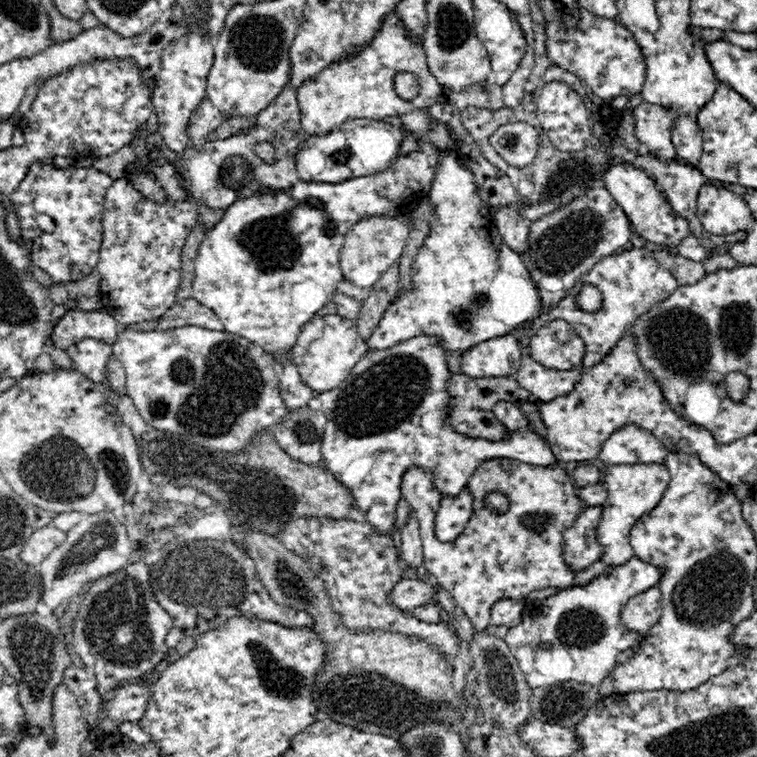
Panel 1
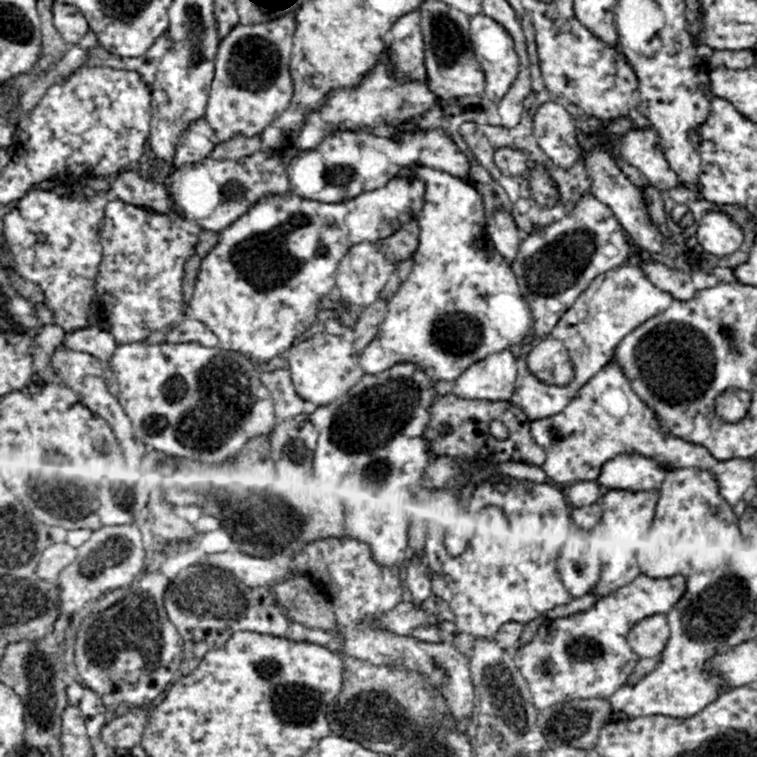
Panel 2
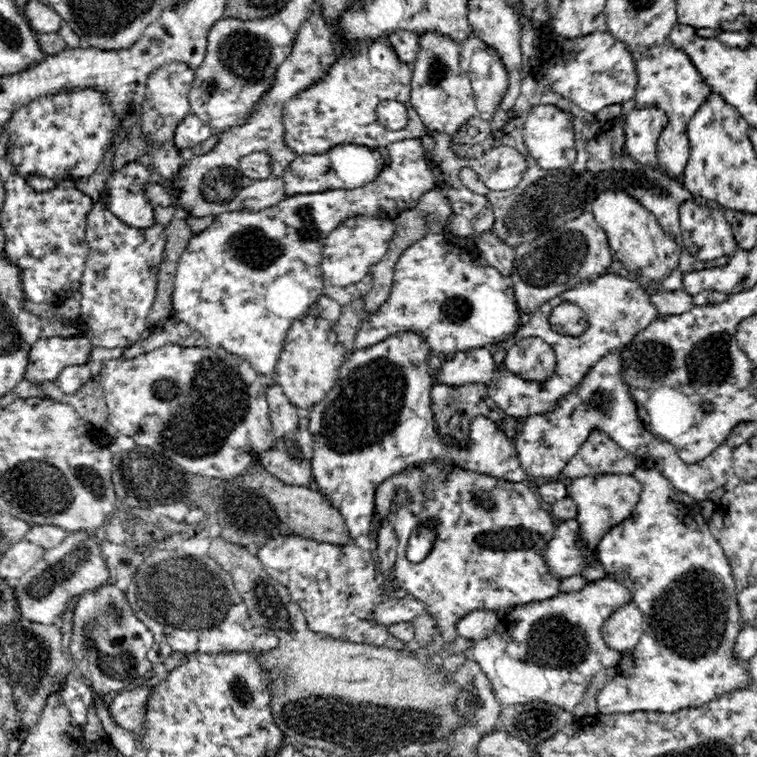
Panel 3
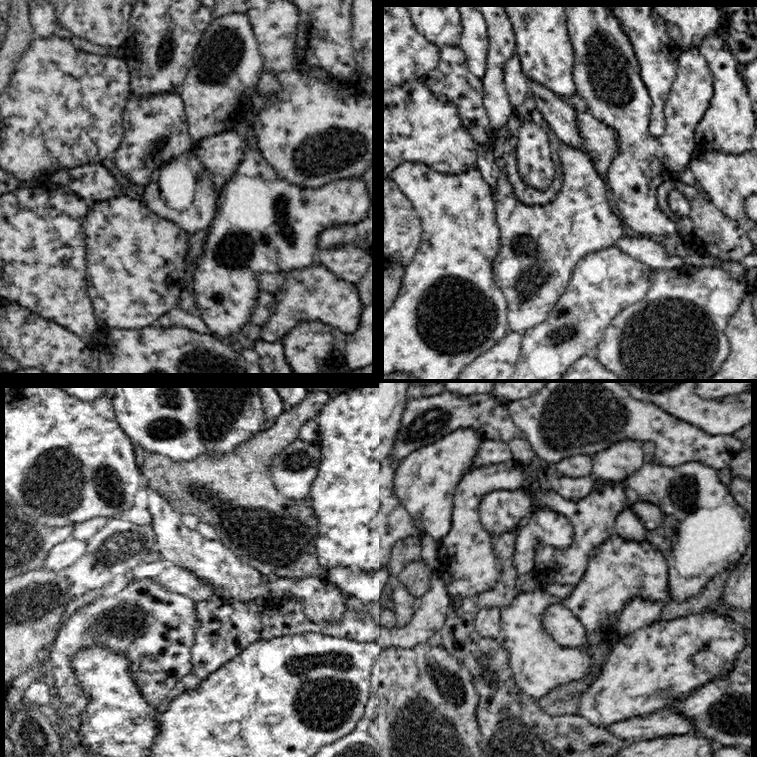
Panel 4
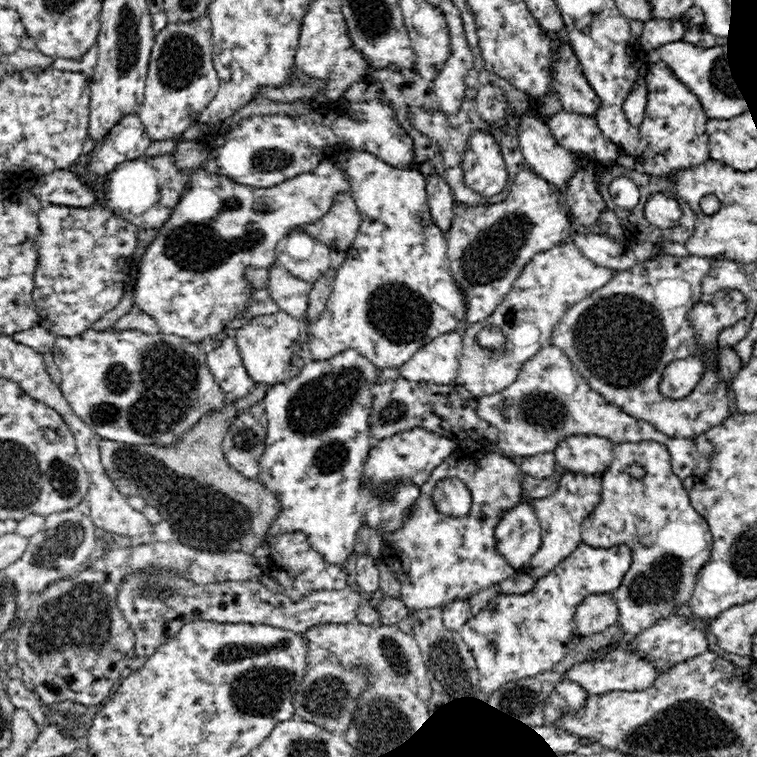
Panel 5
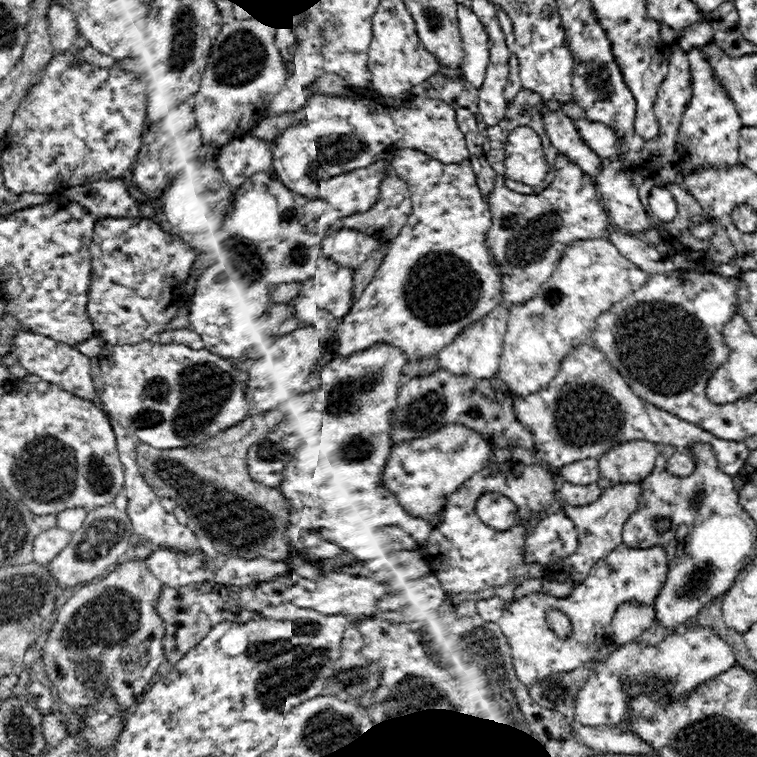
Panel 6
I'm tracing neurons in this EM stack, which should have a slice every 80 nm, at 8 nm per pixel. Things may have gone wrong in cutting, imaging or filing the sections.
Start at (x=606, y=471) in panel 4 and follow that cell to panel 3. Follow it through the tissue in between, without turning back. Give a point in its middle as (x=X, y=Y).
(x=600, y=455)

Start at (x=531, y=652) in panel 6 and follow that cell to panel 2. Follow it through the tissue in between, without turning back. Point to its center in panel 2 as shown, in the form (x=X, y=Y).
(x=588, y=655)

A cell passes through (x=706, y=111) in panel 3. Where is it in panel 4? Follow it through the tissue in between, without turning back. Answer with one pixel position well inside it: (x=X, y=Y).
(x=728, y=124)

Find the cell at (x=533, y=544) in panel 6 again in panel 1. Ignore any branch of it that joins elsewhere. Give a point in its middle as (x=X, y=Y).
(x=580, y=550)

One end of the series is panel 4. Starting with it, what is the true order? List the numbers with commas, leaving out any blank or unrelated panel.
4, 6, 5, 2, 1, 3

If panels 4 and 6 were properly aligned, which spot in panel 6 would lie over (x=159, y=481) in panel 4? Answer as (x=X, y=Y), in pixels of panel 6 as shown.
(x=142, y=465)

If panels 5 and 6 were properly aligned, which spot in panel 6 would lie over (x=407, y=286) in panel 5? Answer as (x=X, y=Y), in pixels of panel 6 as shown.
(x=452, y=262)

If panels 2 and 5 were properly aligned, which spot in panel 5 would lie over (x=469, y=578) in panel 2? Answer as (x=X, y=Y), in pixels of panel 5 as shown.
(x=416, y=556)

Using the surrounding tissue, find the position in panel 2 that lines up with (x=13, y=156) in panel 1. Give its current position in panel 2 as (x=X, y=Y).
(x=8, y=173)

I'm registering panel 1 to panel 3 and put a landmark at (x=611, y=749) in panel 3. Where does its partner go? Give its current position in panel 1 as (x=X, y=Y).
(x=629, y=727)

